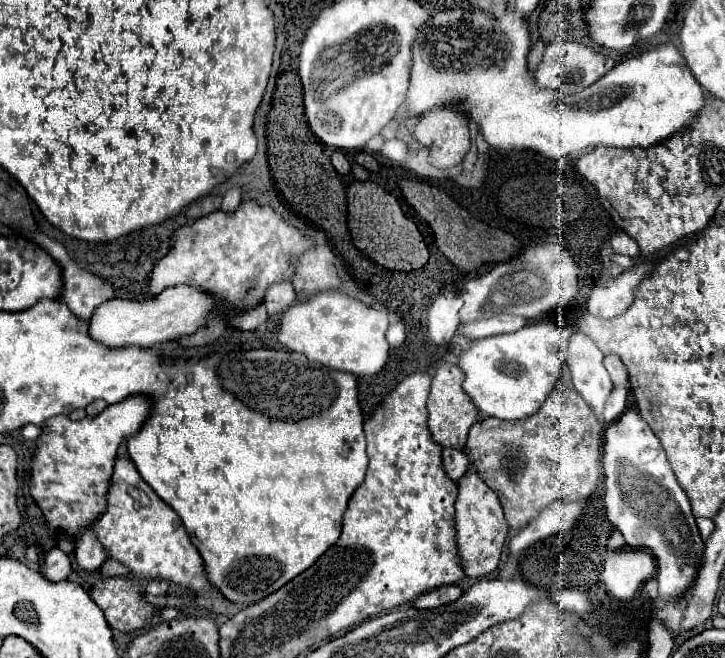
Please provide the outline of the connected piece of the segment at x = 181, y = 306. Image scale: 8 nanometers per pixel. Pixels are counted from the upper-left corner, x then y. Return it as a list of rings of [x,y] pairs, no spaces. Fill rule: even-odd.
[[[174,286],[166,288],[154,300],[124,300],[112,298],[104,304],[96,306],[90,318],[90,334],[92,340],[108,346],[108,348],[124,348],[124,346],[138,346],[138,348],[152,348],[158,342],[172,340],[176,336],[186,336],[188,332],[196,332],[200,324],[204,324],[208,312],[214,308],[214,298],[198,292],[190,286]]]

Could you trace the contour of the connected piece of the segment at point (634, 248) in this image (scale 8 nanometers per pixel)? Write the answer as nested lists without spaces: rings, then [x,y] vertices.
[[[618,234],[612,238],[612,248],[616,254],[626,254],[626,256],[638,256],[638,244],[628,236],[628,234]]]

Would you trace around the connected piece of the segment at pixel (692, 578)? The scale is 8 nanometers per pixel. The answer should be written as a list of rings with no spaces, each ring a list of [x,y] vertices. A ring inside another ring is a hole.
[[[636,410],[624,412],[606,428],[602,464],[608,520],[624,534],[626,544],[642,546],[654,556],[658,600],[670,602],[680,598],[696,582],[704,556],[704,540],[696,528],[696,516],[688,496],[678,486],[660,440]],[[608,430],[612,436],[608,436]],[[614,434],[620,442],[614,442]]]

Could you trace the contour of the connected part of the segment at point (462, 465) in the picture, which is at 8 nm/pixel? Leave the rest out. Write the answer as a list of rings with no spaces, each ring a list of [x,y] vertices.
[[[446,448],[442,452],[442,458],[444,458],[444,468],[446,468],[446,474],[452,478],[452,480],[458,480],[460,476],[466,474],[468,470],[468,456],[464,456],[464,448]]]

